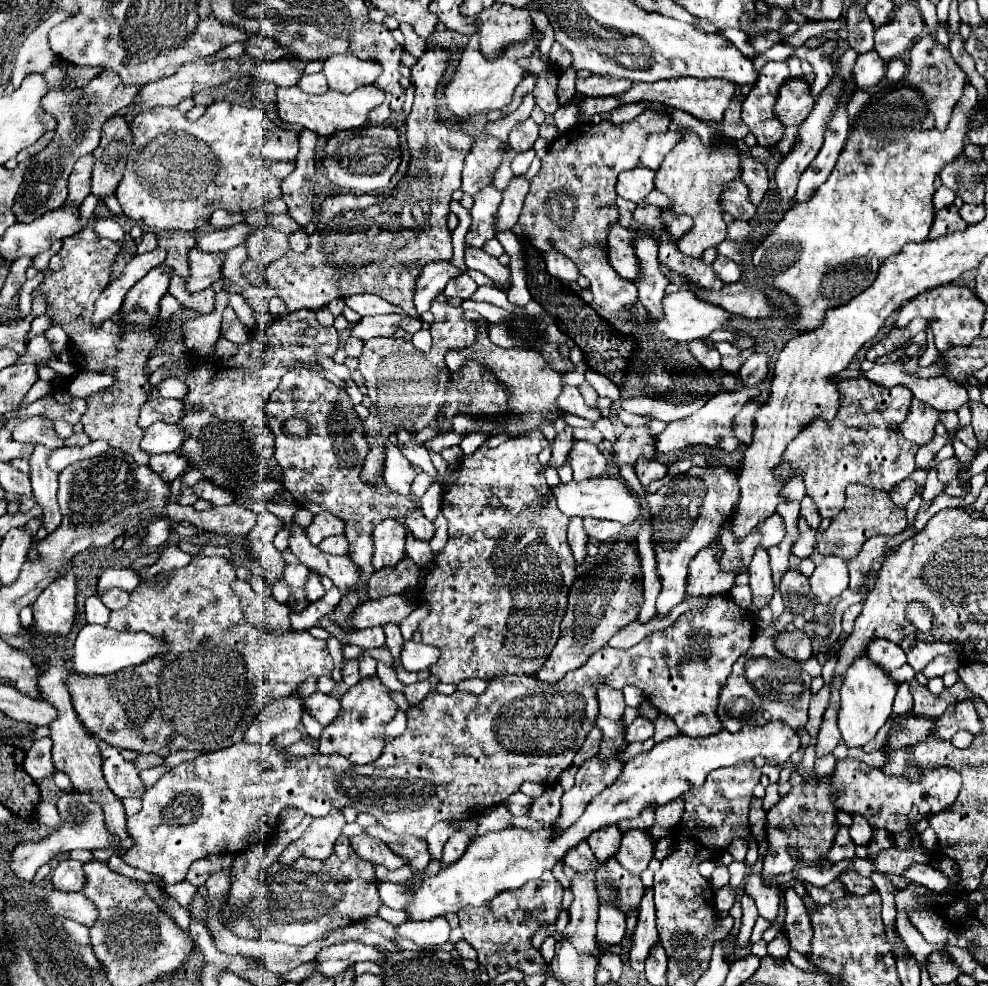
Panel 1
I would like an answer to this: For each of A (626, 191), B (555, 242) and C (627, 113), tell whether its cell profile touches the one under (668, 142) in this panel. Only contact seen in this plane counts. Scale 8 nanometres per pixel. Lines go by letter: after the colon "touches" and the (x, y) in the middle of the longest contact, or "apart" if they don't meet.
A: touches (647, 167)
B: touches (647, 139)
C: apart

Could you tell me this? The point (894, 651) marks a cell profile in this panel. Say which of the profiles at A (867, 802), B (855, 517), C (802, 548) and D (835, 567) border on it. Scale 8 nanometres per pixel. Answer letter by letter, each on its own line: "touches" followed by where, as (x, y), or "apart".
A: apart
B: apart
C: apart
D: apart

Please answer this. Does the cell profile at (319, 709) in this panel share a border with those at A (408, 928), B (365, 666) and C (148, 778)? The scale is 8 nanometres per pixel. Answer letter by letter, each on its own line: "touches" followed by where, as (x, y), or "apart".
A: apart
B: apart
C: apart

